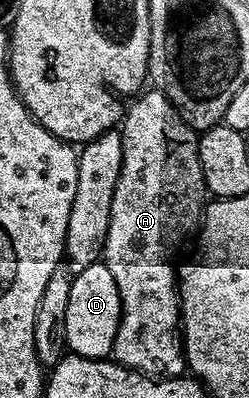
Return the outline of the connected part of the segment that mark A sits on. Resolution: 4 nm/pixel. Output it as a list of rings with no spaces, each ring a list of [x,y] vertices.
[[[146,89],[141,92],[133,100],[134,104],[125,108],[120,124],[122,132],[122,164],[120,165],[120,175],[116,181],[116,191],[112,193],[112,213],[108,221],[108,237],[106,244],[102,246],[102,259],[106,267],[112,273],[112,277],[116,281],[116,289],[120,289],[120,301],[122,302],[122,316],[120,317],[120,325],[118,332],[114,338],[113,354],[116,356],[117,362],[137,369],[139,372],[146,373],[151,369],[149,367],[158,367],[161,363],[166,363],[170,359],[170,354],[174,350],[179,350],[180,343],[174,340],[174,326],[179,326],[182,317],[182,304],[178,302],[178,275],[174,267],[170,264],[170,254],[173,253],[174,247],[178,247],[182,243],[182,238],[189,233],[190,230],[199,226],[200,220],[204,214],[204,203],[202,207],[202,198],[207,198],[206,183],[202,179],[202,170],[200,169],[200,157],[198,156],[198,140],[199,132],[193,127],[188,126],[180,117],[180,113],[168,101],[168,97],[164,97],[161,91],[157,89]]]

